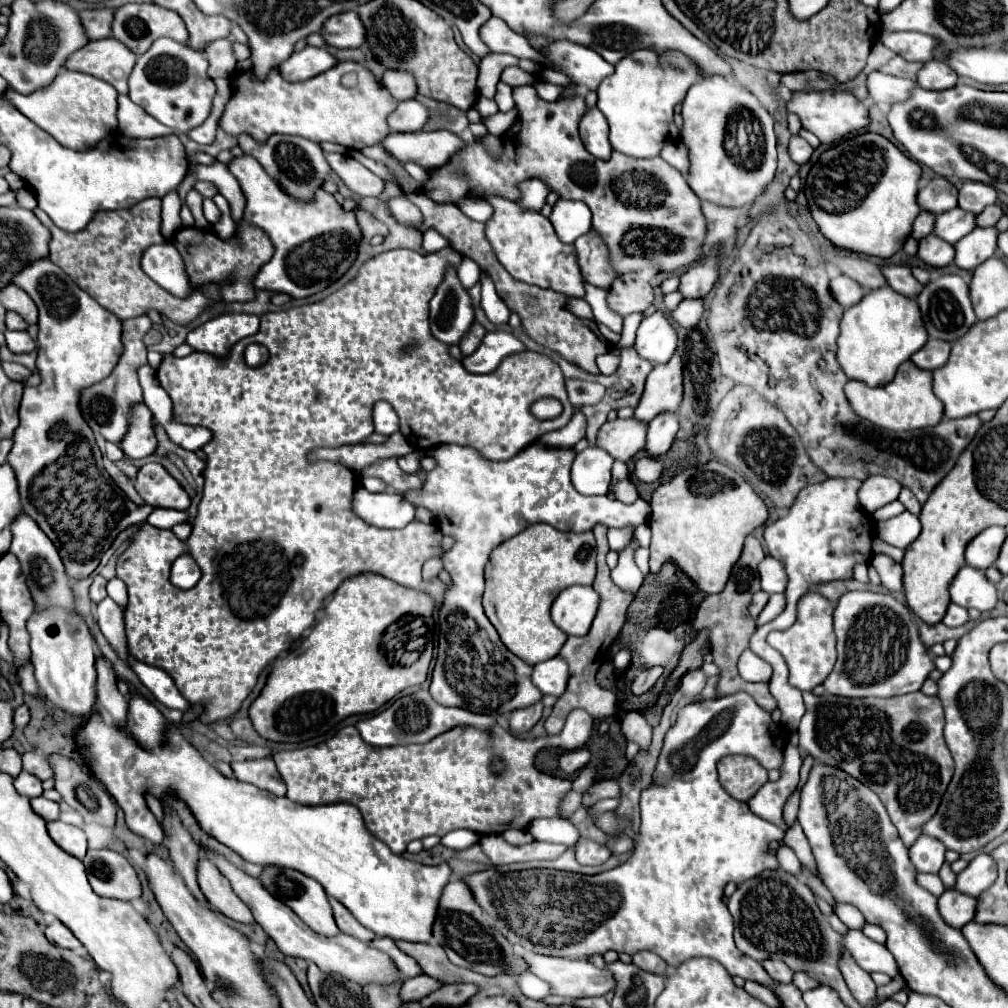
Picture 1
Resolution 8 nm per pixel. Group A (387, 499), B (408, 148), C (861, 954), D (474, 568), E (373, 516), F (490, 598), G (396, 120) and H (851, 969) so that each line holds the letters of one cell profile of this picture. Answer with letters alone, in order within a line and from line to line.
A E
B
C
D
F
G
H

